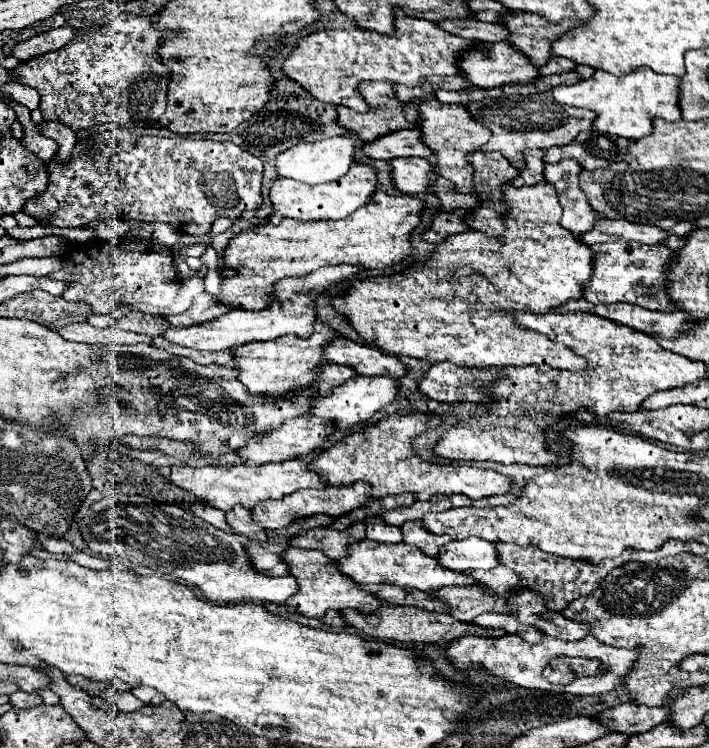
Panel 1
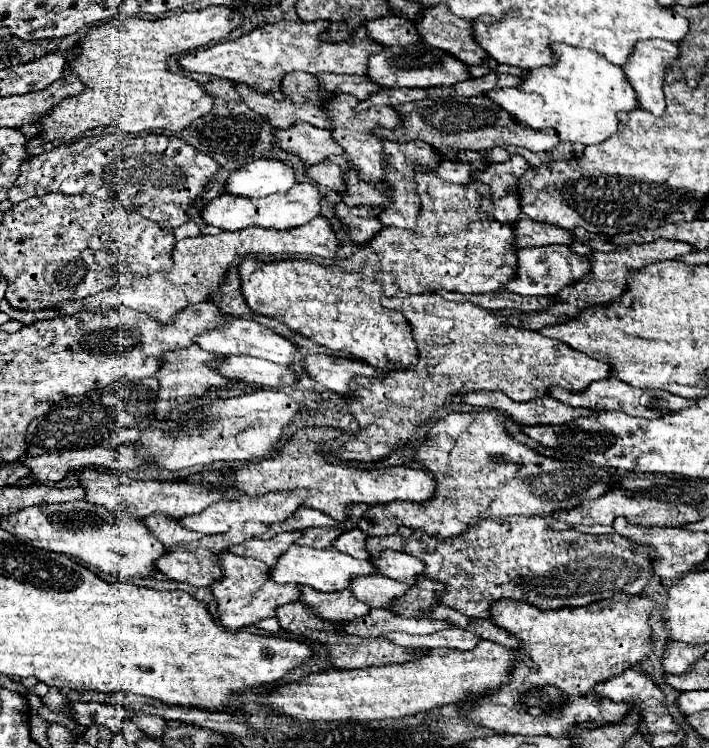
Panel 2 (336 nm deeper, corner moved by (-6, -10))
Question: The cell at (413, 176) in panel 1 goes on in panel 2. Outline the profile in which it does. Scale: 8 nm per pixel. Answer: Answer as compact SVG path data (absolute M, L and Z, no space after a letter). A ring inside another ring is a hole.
M335 155L329 159L323 159L317 165L307 165L305 167L305 175L315 183L315 185L325 185L329 189L335 191L343 191L345 183L343 183L343 173L347 171L347 159L343 159L343 155Z

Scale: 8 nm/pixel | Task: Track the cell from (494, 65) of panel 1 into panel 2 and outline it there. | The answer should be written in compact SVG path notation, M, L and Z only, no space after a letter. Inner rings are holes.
M415 43L407 47L383 47L379 53L371 55L367 63L367 77L379 87L437 87L465 81L469 79L469 71L467 65L459 63L453 55Z

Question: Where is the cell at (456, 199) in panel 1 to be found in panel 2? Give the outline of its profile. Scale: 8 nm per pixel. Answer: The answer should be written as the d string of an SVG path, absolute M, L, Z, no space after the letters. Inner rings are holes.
M355 170L347 171L344 180L347 188L343 191L341 201L345 205L349 205L349 207L355 207L355 205L371 205L371 207L387 205L389 197L387 197L387 191L383 191L381 185L361 181Z

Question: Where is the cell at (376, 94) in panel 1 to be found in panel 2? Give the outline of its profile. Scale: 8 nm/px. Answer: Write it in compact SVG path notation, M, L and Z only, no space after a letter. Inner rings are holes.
M295 71L295 73L283 75L281 85L279 85L279 91L283 93L281 101L277 101L275 97L271 97L267 93L251 91L249 87L243 87L241 83L233 83L233 87L241 95L243 103L247 107L251 107L251 111L261 115L267 123L271 123L275 127L291 127L291 123L297 123L297 121L305 121L305 123L311 123L315 127L327 127L327 119L323 119L323 109L319 107L319 91L321 91L321 87L317 85L317 79L313 75L309 75L309 73Z

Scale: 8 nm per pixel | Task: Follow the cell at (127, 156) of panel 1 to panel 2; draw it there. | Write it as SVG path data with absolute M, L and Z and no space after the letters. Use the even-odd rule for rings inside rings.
M107 133L29 157L19 171L17 181L9 189L9 201L13 205L31 197L43 197L49 191L63 195L87 193L103 201L119 201L125 209L151 219L159 227L177 229L189 221L187 207L219 171L219 165L209 155L197 153L179 137Z

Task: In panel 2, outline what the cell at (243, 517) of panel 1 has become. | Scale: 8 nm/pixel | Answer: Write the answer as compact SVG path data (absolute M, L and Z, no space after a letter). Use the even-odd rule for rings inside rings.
M165 515L143 517L143 523L151 531L151 535L155 535L157 541L165 543L165 547L171 547L175 543L191 543L191 541L197 541L203 537L201 533L193 533L193 531L183 529L175 519L167 519Z

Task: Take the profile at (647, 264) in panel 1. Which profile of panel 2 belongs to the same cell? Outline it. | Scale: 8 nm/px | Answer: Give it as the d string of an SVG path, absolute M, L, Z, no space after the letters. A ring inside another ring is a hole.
M547 245L547 247L519 247L515 277L503 285L505 291L519 295L555 295L567 283L575 283L587 273L587 259L569 251L567 245Z

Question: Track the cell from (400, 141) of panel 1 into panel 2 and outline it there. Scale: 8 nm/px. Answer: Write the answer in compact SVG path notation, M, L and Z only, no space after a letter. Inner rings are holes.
M297 121L289 129L277 129L275 145L281 151L299 157L307 165L321 163L331 155L343 155L343 151L335 147L335 141L331 139L331 133L327 129L317 129L303 121Z

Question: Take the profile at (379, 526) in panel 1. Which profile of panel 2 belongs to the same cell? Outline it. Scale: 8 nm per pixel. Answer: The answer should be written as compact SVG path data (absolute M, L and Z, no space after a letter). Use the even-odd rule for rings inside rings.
M349 529L333 541L333 547L355 559L369 559L369 553L365 549L365 539L367 539L367 535L363 535L363 531Z

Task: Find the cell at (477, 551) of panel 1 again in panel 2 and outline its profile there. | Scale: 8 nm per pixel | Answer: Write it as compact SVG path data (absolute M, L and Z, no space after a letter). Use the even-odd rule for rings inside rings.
M385 549L381 551L379 557L369 557L369 561L373 563L373 567L377 569L379 575L391 577L395 581L413 585L417 581L419 575L423 575L423 563L419 563L419 559L401 553L401 551L391 551Z

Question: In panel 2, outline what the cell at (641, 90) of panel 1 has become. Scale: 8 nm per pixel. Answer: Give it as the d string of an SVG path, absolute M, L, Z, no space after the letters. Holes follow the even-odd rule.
M551 43L553 53L553 65L529 69L525 77L521 77L521 83L517 87L495 87L487 93L483 93L487 99L497 103L503 111L507 111L515 123L521 127L533 127L533 129L553 129L561 141L571 143L583 143L583 145L595 145L607 139L607 135L613 135L617 131L617 113L619 111L633 111L637 109L635 103L635 91L631 91L631 85L623 79L623 71L619 71L617 65L607 63L601 55L595 55L593 51L569 47L563 43Z

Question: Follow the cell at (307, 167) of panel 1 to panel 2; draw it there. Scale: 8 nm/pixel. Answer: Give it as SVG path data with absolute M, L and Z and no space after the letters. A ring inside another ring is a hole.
M255 159L235 169L223 187L229 195L259 199L271 193L283 193L295 183L293 169L287 163L277 159Z

